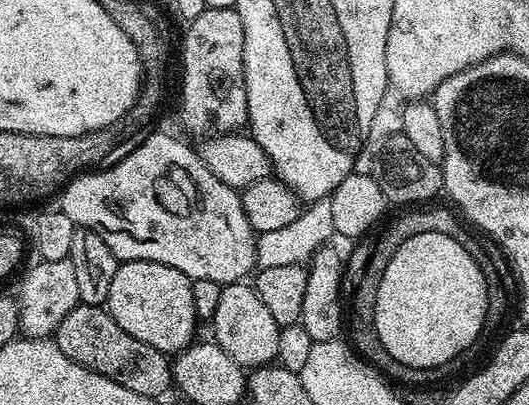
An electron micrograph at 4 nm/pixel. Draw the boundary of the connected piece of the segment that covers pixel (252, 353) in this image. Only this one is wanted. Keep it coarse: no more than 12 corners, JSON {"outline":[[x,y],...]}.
{"outline":[[222,286],[211,339],[240,367],[268,367],[282,327],[256,288]]}

